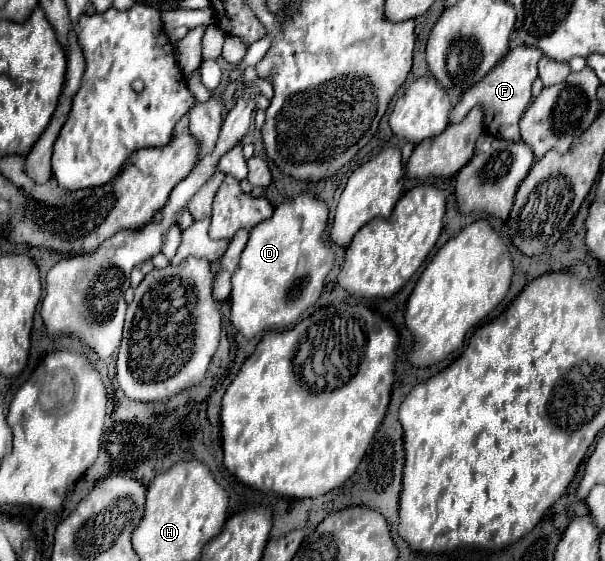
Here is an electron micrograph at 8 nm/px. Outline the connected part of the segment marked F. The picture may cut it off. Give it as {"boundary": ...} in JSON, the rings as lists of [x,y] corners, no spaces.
{"boundary":[[[526,45],[512,47],[482,81],[472,85],[462,95],[460,103],[450,113],[450,123],[462,121],[474,105],[480,105],[484,109],[484,125],[486,125],[486,131],[490,135],[496,135],[496,137],[506,139],[506,141],[518,141],[520,139],[518,121],[532,99],[530,89],[532,89],[532,81],[538,77],[536,63],[540,57],[542,57],[542,53],[536,47],[526,47]]]}

